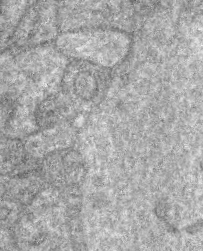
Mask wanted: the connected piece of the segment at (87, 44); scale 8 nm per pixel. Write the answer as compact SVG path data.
M90 28L60 32L55 47L71 60L86 60L114 69L128 56L131 35L112 28Z

